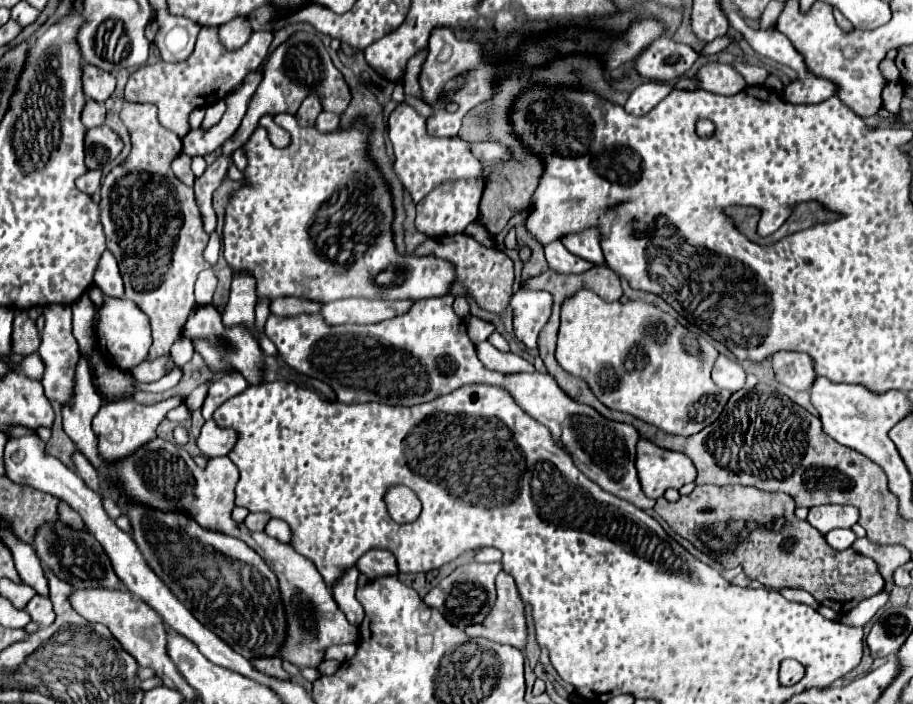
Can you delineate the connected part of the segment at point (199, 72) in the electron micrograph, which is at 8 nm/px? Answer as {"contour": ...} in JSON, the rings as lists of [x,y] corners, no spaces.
{"contour":[[[202,27],[196,49],[188,59],[178,63],[158,61],[154,65],[144,65],[136,69],[126,83],[126,101],[156,105],[162,125],[166,125],[178,137],[184,137],[190,131],[190,111],[194,111],[196,107],[208,107],[230,95],[232,89],[238,87],[248,73],[260,67],[260,63],[268,55],[270,43],[270,33],[252,33],[246,45],[230,51],[220,43],[218,27]]]}

